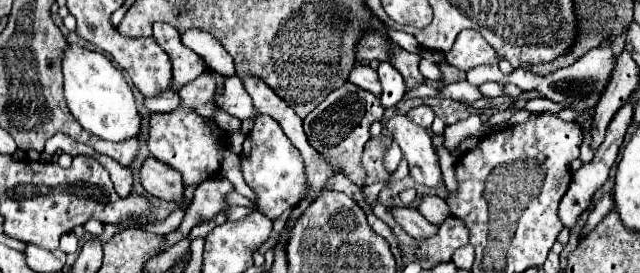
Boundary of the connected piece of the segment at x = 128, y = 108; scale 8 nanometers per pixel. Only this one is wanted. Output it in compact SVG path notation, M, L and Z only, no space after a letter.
M67 44L61 54L61 62L67 106L85 130L109 142L121 142L139 134L141 118L135 106L133 90L105 54L85 50L79 44Z

